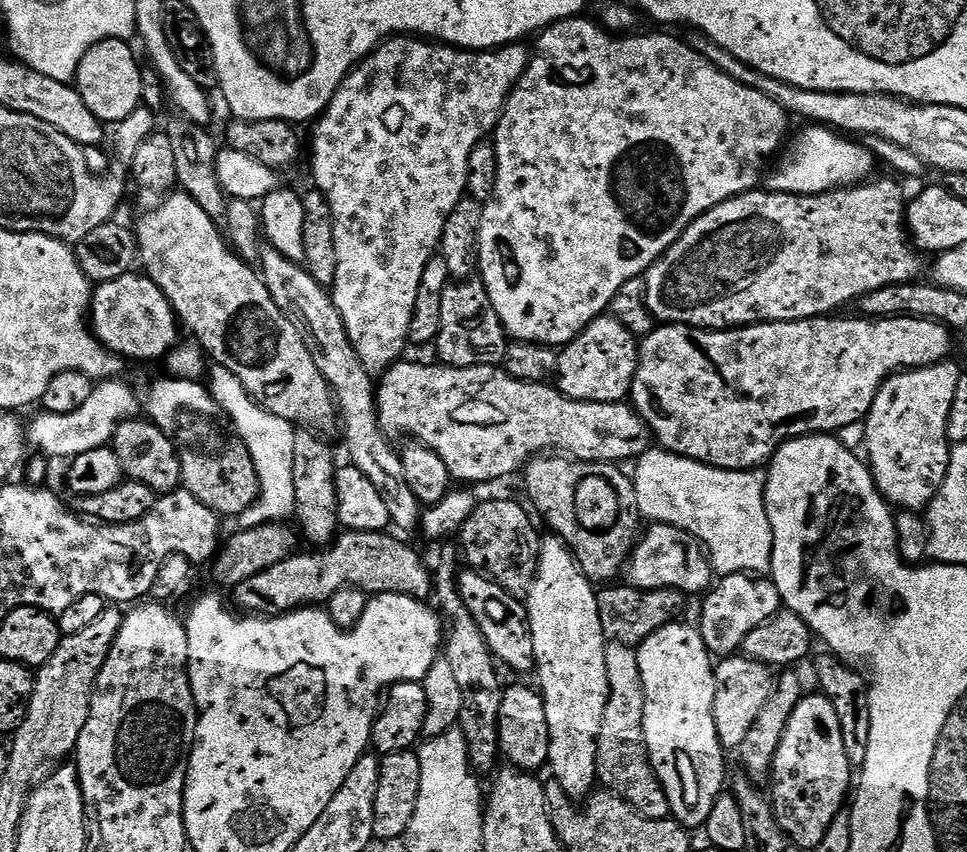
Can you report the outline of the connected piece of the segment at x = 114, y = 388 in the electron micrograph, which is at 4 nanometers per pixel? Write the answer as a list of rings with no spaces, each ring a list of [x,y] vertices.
[[[113,378],[97,383],[83,397],[83,400],[72,413],[54,414],[44,412],[36,421],[29,423],[26,428],[26,440],[29,445],[32,444],[36,448],[41,448],[45,452],[43,455],[48,456],[64,456],[63,458],[71,458],[78,454],[86,454],[95,448],[103,448],[111,441],[113,431],[117,424],[122,420],[135,417],[138,412],[138,396],[131,392],[126,385],[123,384],[123,379]]]

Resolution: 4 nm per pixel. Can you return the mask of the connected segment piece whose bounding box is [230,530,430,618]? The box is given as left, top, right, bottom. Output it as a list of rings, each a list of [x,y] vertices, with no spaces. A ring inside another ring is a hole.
[[[341,531],[331,544],[325,544],[319,550],[297,551],[288,559],[270,566],[270,570],[246,578],[246,582],[231,589],[231,603],[249,617],[267,618],[295,612],[298,608],[324,606],[336,591],[343,588],[357,588],[369,597],[381,594],[427,597],[430,573],[423,559],[418,552],[416,556],[414,549],[388,535],[384,532]]]

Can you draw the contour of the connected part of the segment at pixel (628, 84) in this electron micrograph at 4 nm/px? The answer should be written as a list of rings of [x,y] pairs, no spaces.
[[[584,19],[559,20],[535,37],[536,52],[534,48],[528,67],[516,81],[516,87],[509,91],[508,99],[504,101],[504,107],[495,121],[496,176],[492,179],[491,193],[480,210],[480,231],[476,233],[474,256],[478,261],[478,272],[480,268],[479,279],[488,295],[491,315],[500,319],[501,326],[512,335],[513,341],[522,343],[545,346],[569,344],[586,325],[605,315],[624,287],[635,276],[636,279],[643,277],[648,267],[702,213],[726,202],[731,196],[753,191],[759,185],[756,184],[759,180],[761,183],[764,163],[768,159],[771,161],[781,151],[789,135],[789,113],[775,100],[757,87],[742,84],[725,75],[707,59],[700,60],[698,53],[676,37],[663,36],[660,32],[652,32],[649,36],[613,34]]]

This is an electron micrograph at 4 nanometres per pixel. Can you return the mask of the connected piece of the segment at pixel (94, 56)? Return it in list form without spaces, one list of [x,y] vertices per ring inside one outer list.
[[[124,38],[98,42],[80,59],[76,71],[74,87],[80,93],[82,102],[86,102],[90,114],[94,114],[102,124],[120,123],[142,104],[140,68],[136,65],[136,56],[128,43]]]

